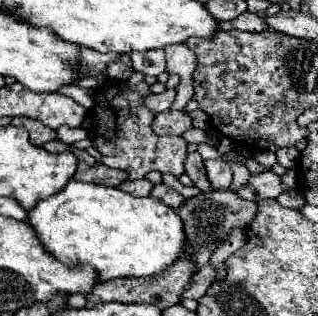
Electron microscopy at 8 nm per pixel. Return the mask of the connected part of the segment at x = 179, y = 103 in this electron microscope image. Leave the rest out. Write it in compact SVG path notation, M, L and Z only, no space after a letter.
M168 45L166 49L166 71L176 73L180 77L180 85L176 87L178 95L172 103L170 109L174 111L184 111L186 103L192 99L194 89L192 89L192 73L196 69L196 55L184 45Z

